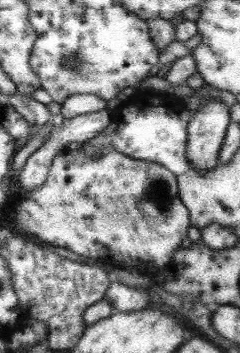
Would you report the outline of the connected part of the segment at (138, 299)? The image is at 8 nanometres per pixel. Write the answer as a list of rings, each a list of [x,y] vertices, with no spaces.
[[[110,279],[104,298],[112,304],[114,311],[127,312],[144,309],[148,301],[152,301],[152,294],[149,290],[132,288],[116,279]]]

